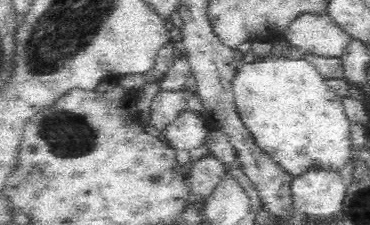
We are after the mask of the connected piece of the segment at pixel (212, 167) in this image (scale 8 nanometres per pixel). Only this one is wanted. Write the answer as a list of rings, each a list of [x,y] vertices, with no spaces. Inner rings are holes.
[[[210,153],[192,163],[189,173],[190,193],[207,198],[219,184],[228,167]]]

